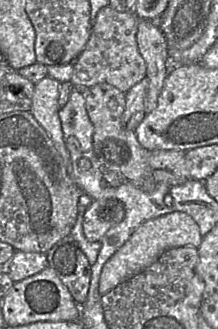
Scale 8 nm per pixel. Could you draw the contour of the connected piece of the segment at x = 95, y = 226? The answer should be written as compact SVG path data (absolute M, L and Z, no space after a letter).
M114 198L92 200L84 209L84 237L91 242L101 240L110 228L123 220L124 216L125 208L121 201Z

